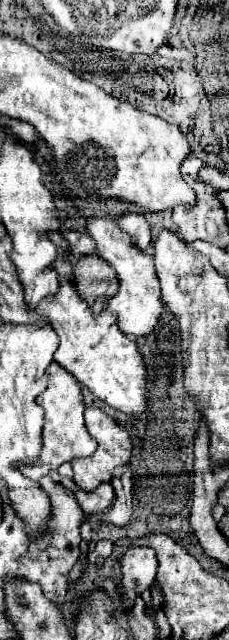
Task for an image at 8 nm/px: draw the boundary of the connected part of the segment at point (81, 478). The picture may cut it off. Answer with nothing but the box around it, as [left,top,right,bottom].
[71,407,131,491]

